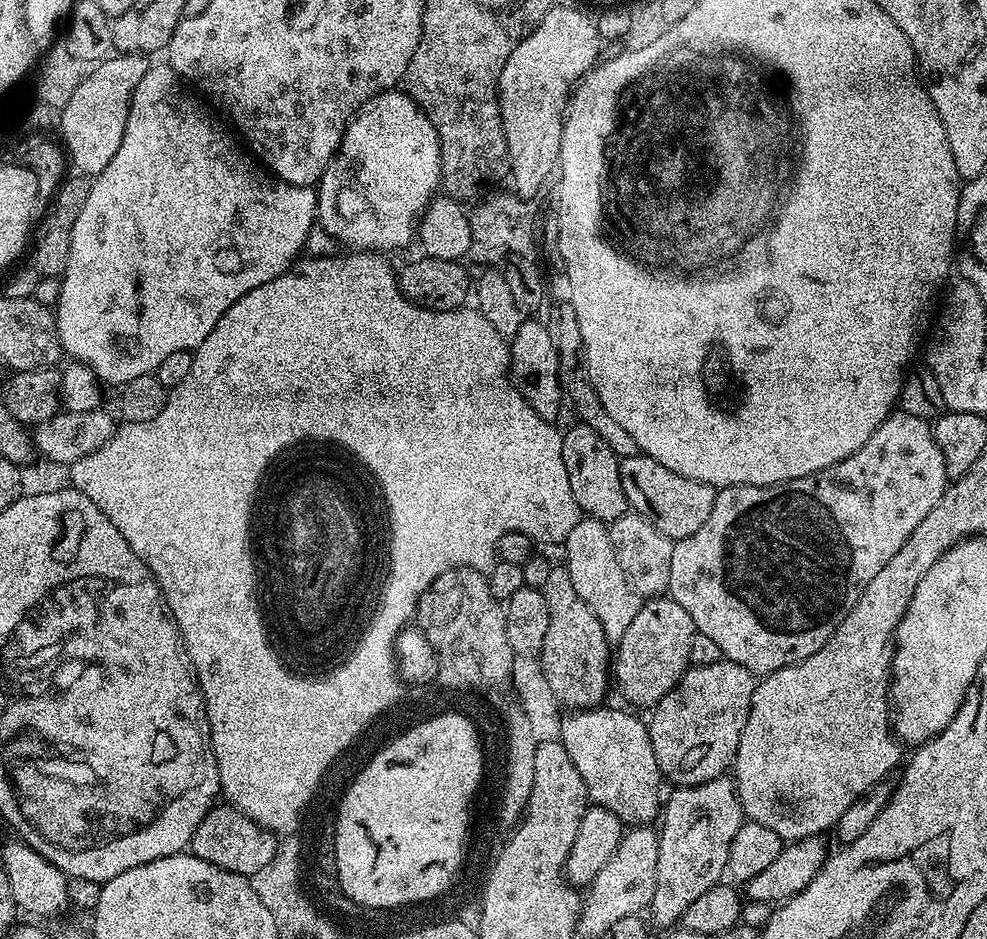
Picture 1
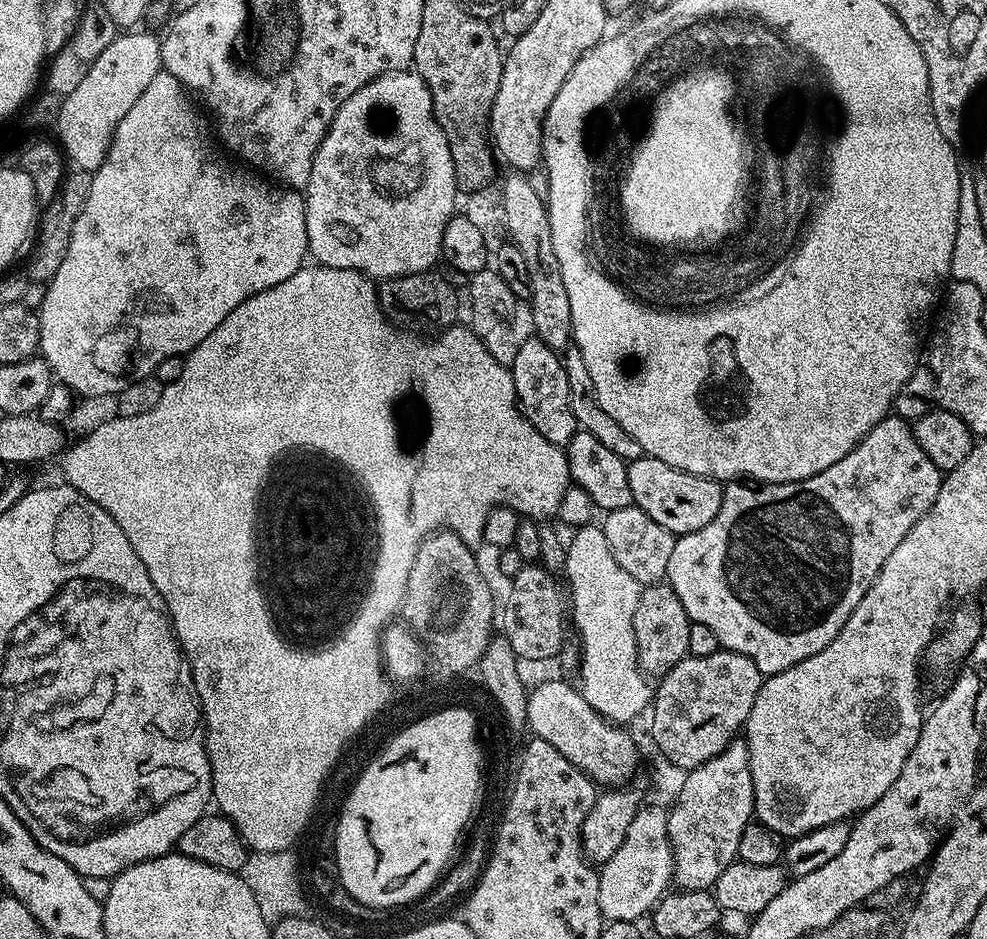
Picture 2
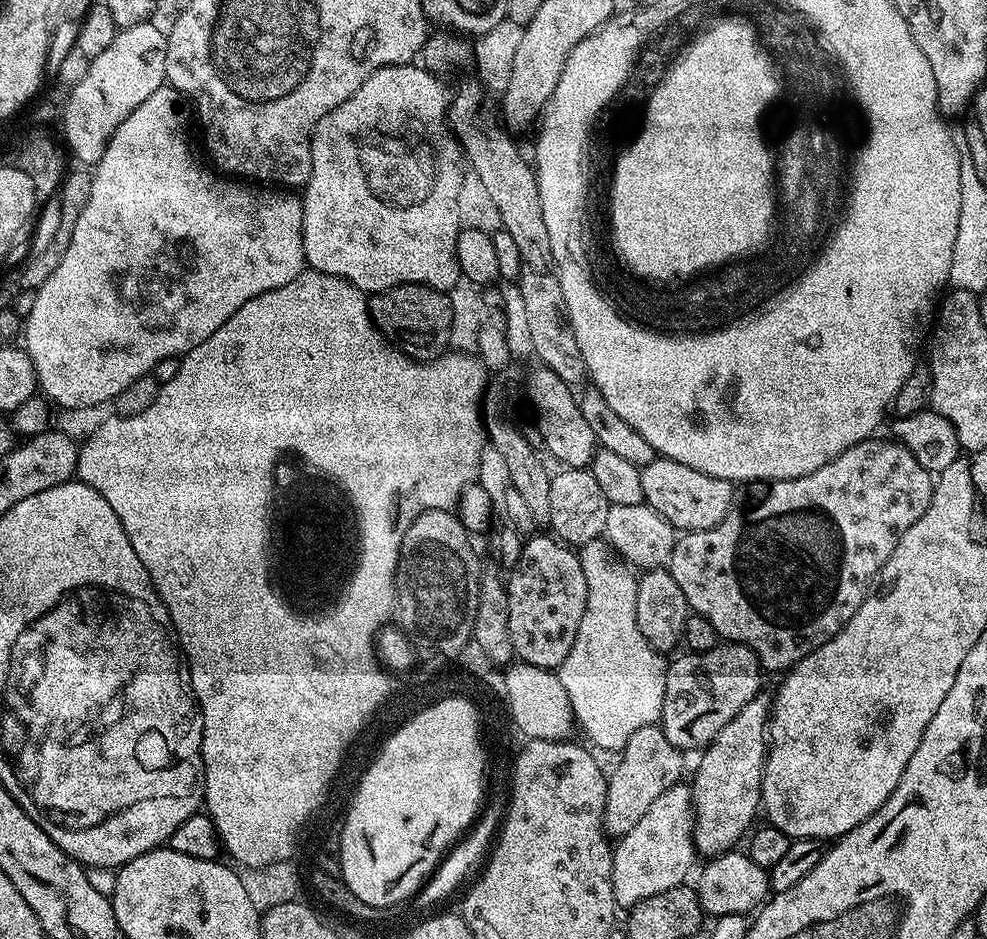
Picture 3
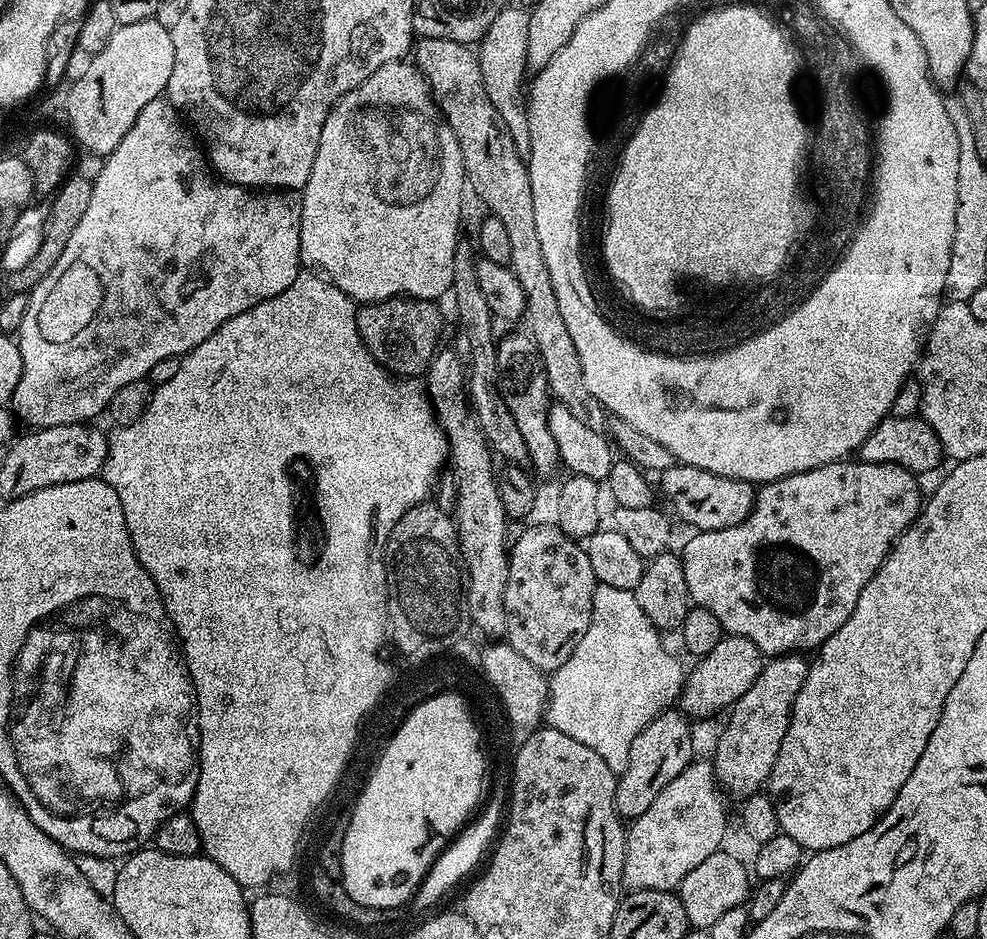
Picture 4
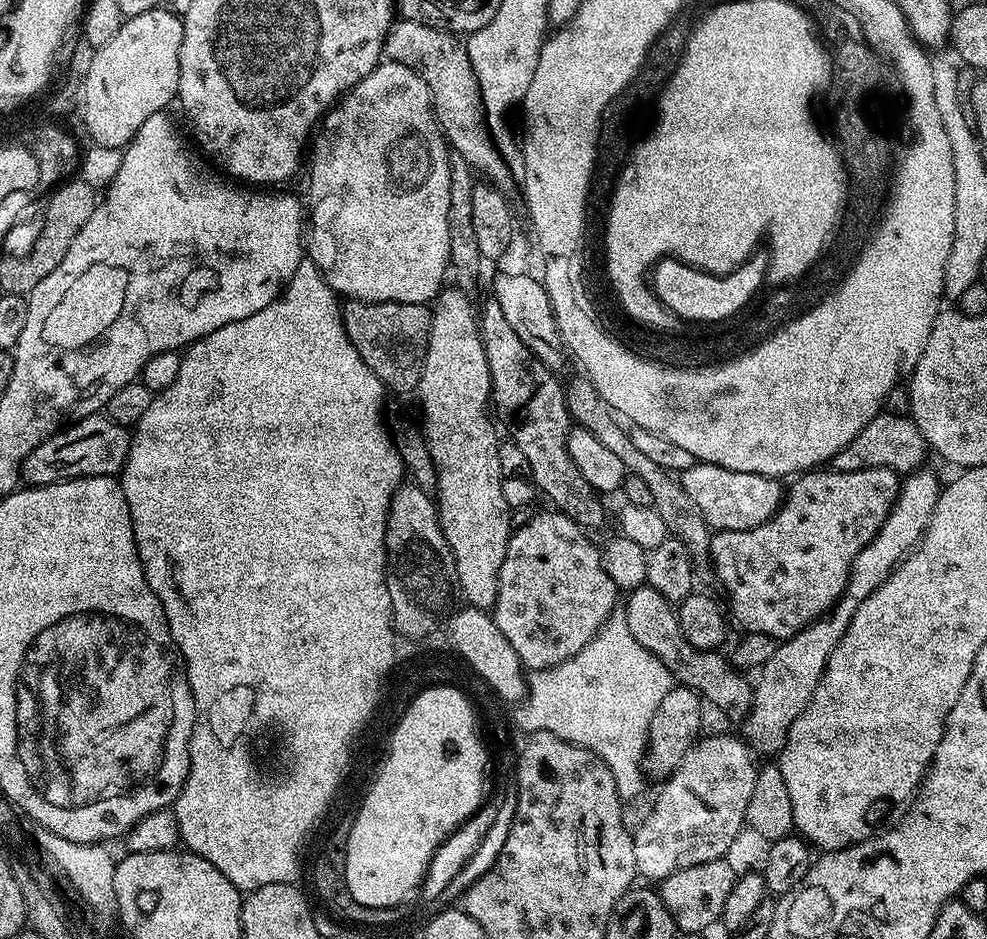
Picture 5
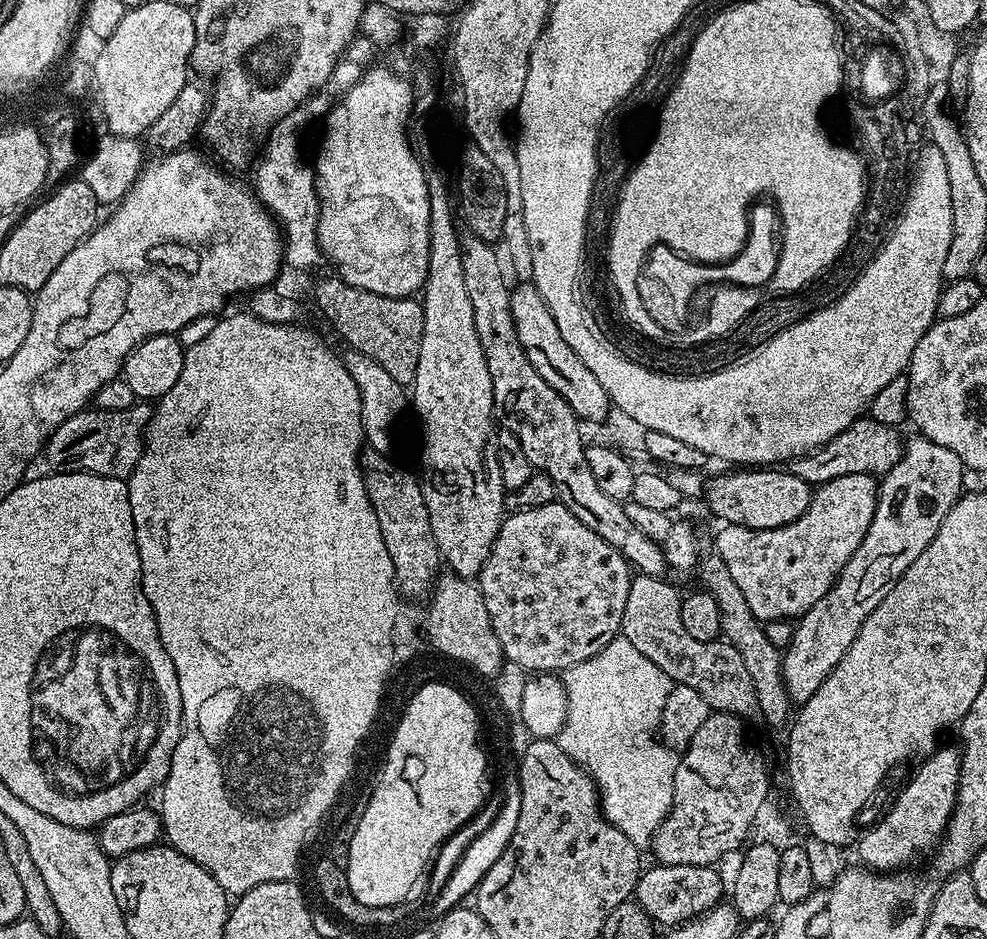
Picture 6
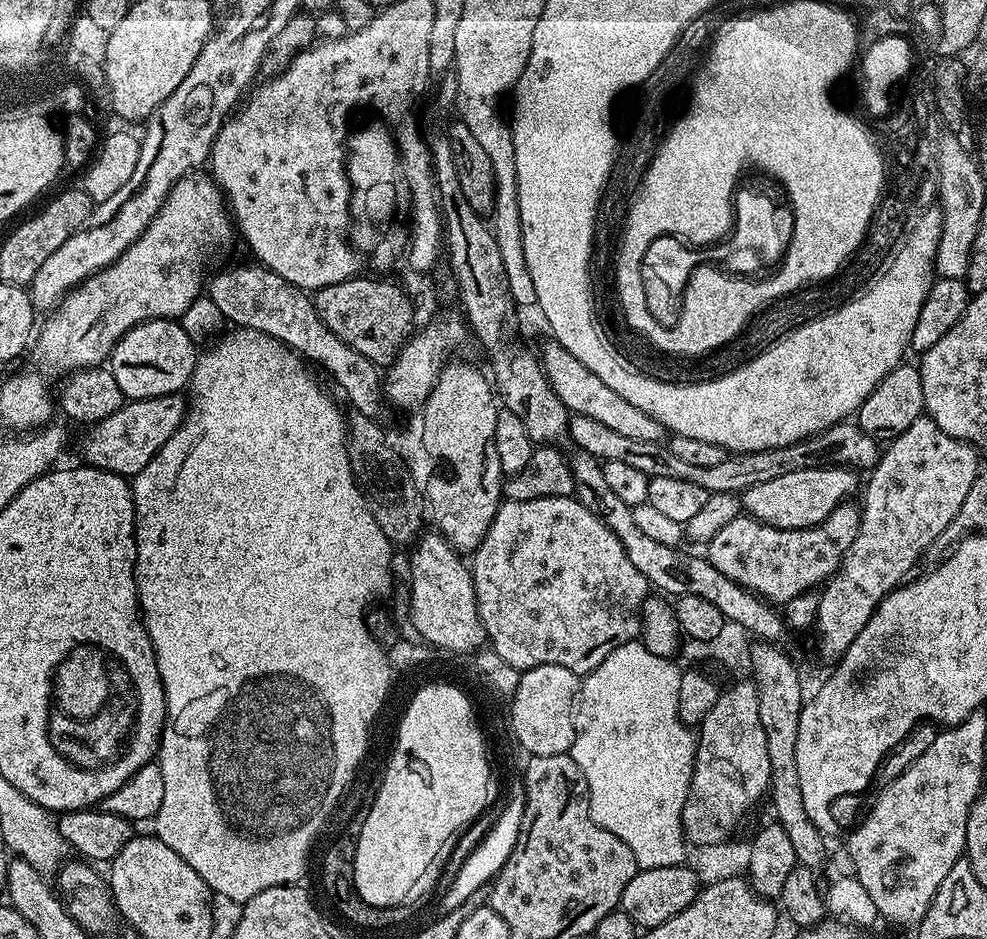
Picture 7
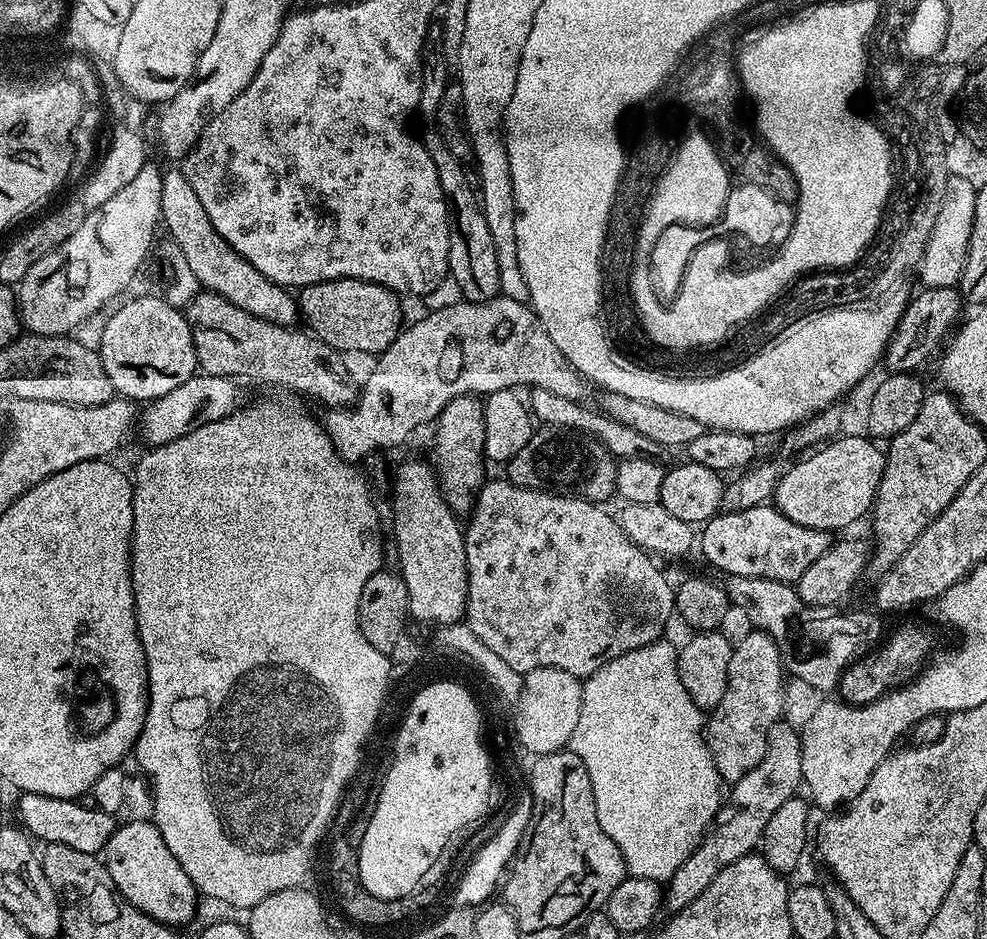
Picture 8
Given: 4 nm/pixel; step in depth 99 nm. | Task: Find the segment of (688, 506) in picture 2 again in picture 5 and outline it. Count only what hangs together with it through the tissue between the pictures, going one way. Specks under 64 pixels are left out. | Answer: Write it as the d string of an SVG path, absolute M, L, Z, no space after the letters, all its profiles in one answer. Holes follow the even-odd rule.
M697 462L690 466L690 470L679 473L678 479L682 490L690 494L694 506L702 510L709 528L722 532L741 532L762 526L780 509L786 495L779 479L742 470L726 470L703 462Z

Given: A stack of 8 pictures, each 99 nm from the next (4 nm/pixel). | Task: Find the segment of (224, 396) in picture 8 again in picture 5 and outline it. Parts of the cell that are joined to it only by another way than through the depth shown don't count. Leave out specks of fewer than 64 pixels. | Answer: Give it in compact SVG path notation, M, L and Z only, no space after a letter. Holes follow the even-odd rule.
M107 414L73 420L46 438L24 459L22 476L29 485L58 484L61 480L77 480L83 476L116 476L128 456L130 432Z

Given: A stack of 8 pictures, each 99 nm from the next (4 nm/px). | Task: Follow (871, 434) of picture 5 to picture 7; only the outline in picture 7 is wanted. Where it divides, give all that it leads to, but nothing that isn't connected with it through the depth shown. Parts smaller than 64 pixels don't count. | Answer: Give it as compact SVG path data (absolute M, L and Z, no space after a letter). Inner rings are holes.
M572 416L569 419L567 439L573 440L579 451L590 454L595 460L622 462L626 466L634 466L634 470L642 470L642 474L650 478L682 478L686 482L702 486L709 494L743 494L750 486L759 486L762 482L782 478L782 474L794 474L794 470L803 468L871 470L876 467L876 461L880 459L882 451L876 437L863 432L856 422L835 424L790 446L730 454L714 466L693 466L683 458L675 456L674 450L670 450L667 443L638 442L638 438L626 438L610 430L610 426L602 426L602 422L585 416Z

